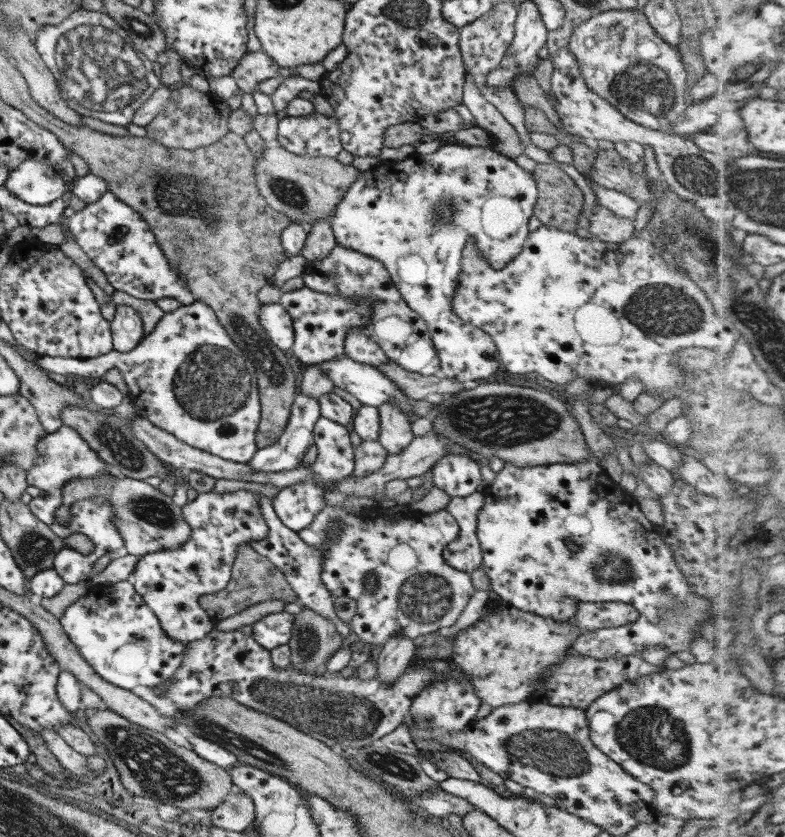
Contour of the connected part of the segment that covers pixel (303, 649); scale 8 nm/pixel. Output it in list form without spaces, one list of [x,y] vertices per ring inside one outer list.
[[[304,604],[299,605],[303,609],[295,614],[289,641],[291,664],[296,671],[324,675],[327,673],[326,661],[342,646],[343,636],[331,620]]]

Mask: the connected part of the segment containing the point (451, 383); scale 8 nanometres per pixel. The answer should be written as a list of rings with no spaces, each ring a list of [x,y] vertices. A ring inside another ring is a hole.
[[[388,361],[383,365],[378,365],[377,369],[382,374],[385,374],[394,382],[395,386],[413,401],[426,398],[431,399],[445,394],[456,394],[461,390],[476,385],[476,383],[470,385],[446,378],[441,373],[426,376],[424,374],[410,372],[398,366],[394,361]]]

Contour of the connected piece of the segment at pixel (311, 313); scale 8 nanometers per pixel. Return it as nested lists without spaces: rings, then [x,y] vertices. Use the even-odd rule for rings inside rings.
[[[304,286],[282,293],[279,303],[291,316],[295,334],[292,352],[296,358],[308,366],[346,355],[344,352],[345,336],[350,328],[358,326],[362,328],[362,332],[368,332],[366,326],[371,317],[371,298],[326,294]]]

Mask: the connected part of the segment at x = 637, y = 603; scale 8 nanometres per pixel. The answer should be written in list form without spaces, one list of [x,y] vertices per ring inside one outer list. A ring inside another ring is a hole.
[[[590,457],[577,463],[556,463],[551,465],[525,466],[520,468],[506,462],[503,469],[496,475],[496,478],[484,490],[485,501],[483,507],[477,514],[477,538],[482,548],[482,567],[480,569],[490,578],[490,590],[500,596],[501,602],[514,606],[523,611],[533,612],[535,615],[550,617],[557,621],[569,621],[578,610],[581,604],[586,603],[610,603],[618,602],[631,605],[638,611],[638,618],[634,622],[617,626],[606,627],[601,630],[587,630],[576,637],[572,648],[578,654],[586,654],[598,660],[616,659],[618,657],[630,657],[641,653],[645,648],[665,648],[668,652],[676,653],[682,650],[689,650],[693,639],[695,628],[703,623],[708,617],[716,615],[713,601],[704,599],[690,591],[690,584],[686,577],[682,575],[674,554],[670,547],[662,538],[660,526],[654,525],[641,511],[637,499],[628,491],[622,489],[618,483],[615,483],[607,472],[599,465],[600,460],[597,457]],[[566,542],[574,542],[578,545],[578,551],[570,551]]]

